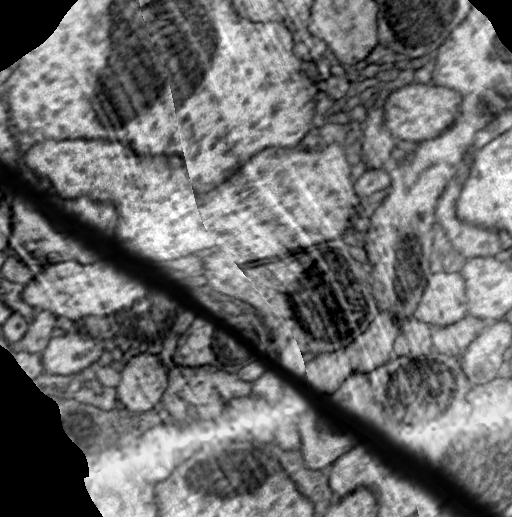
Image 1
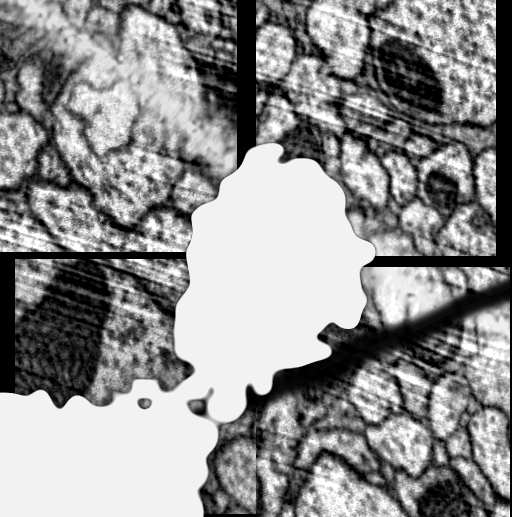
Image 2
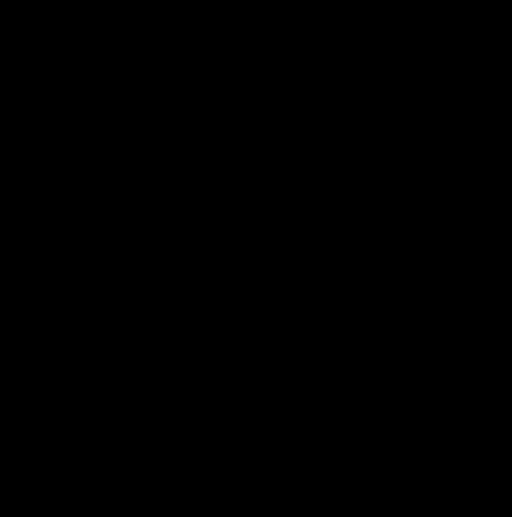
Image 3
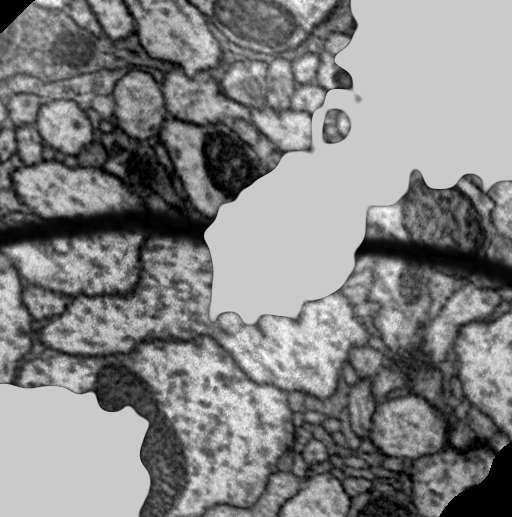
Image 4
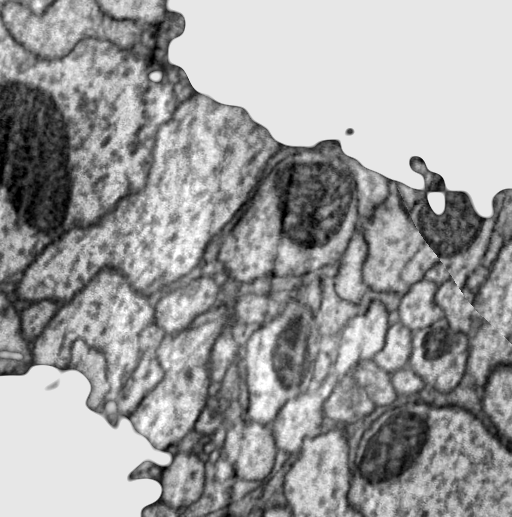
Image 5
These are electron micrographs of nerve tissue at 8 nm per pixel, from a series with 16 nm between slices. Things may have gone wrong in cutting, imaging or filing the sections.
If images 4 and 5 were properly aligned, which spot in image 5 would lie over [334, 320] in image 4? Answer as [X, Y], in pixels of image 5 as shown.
[258, 131]

